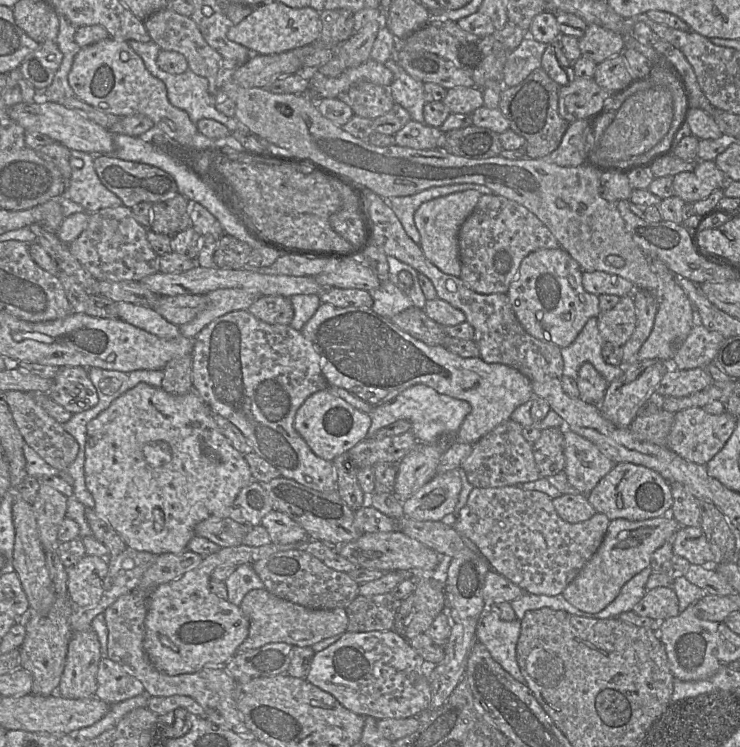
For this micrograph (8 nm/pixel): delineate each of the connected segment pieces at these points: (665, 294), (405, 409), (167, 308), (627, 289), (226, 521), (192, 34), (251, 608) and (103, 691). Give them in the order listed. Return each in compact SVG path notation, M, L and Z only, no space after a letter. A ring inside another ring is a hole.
M650 259L650 266L659 279L659 285L655 291L658 310L652 331L638 351L637 361L656 359L670 365L678 346L686 339L695 324L698 323L696 311L684 290L676 282L676 274L664 262L658 259Z
M424 384L413 385L399 393L392 401L372 407L368 413L371 419L366 438L374 439L376 432L398 420L408 420L411 430L417 439L417 443L436 444L449 439L449 444L455 440L465 417L471 412L471 405L461 399L452 398L446 394L440 394L433 388Z
M187 294L160 297L154 309L168 322L181 326L207 307L207 295Z
M583 271L582 284L588 293L595 294L596 296L609 294L622 297L628 294L632 295L636 289L631 281L603 271Z
M229 517L209 518L197 523L194 533L220 547L238 546L243 542L245 527Z
M167 6L150 15L144 20L144 25L151 40L161 50L175 51L182 54L188 62L188 69L209 81L210 92L214 95L215 81L223 68L223 57L205 41L193 19L178 14Z
M266 589L250 590L239 605L249 621L247 638L237 652L259 648L268 643L284 642L292 646L312 646L315 643L347 631L348 617L345 608L311 609L279 598Z
M108 657L101 658L96 679L95 695L109 705L138 696L145 691L138 679L128 674L118 663Z

